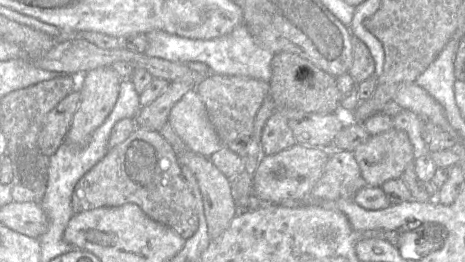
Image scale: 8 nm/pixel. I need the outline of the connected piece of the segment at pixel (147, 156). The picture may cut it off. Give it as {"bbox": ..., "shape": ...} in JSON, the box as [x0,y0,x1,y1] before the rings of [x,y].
{"bbox":[71,127,199,239],"shape":[[[136,127],[125,141],[108,150],[107,154],[78,181],[71,200],[74,213],[100,207],[117,207],[127,203],[137,204],[148,217],[172,228],[184,239],[192,237],[198,230],[199,220],[195,211],[194,196],[182,175],[177,153],[158,131]]]}

